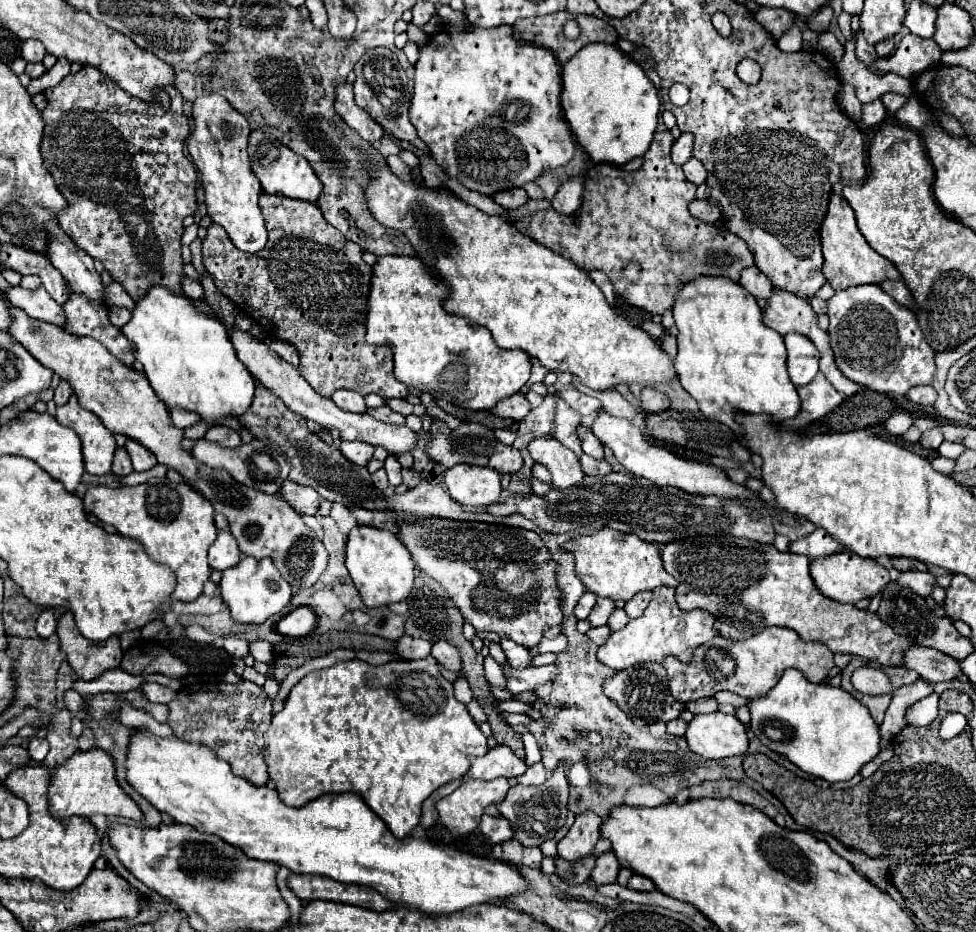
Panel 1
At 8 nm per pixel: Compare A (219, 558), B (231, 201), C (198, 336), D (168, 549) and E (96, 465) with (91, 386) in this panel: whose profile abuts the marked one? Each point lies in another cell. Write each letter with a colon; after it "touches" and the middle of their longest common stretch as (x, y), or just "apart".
A: touches (235, 541)
B: apart
C: touches (154, 391)
D: touches (201, 495)
E: touches (93, 413)

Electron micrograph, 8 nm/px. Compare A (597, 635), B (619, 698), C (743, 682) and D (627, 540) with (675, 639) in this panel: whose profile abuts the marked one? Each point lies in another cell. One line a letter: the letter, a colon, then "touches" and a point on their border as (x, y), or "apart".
A: touches (607, 639)
B: touches (637, 663)
C: touches (692, 653)
D: touches (663, 585)

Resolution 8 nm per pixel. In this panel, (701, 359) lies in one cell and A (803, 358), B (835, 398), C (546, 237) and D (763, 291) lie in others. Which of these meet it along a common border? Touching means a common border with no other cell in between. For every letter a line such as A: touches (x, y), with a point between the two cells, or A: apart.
A: touches (786, 365)
B: touches (799, 410)
C: touches (700, 278)
D: touches (746, 290)

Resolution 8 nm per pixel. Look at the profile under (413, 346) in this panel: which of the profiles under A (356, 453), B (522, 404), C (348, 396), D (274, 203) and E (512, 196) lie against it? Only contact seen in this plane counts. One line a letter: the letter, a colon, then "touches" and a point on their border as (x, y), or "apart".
A: apart
B: touches (502, 399)
C: apart
D: touches (367, 309)
E: apart

